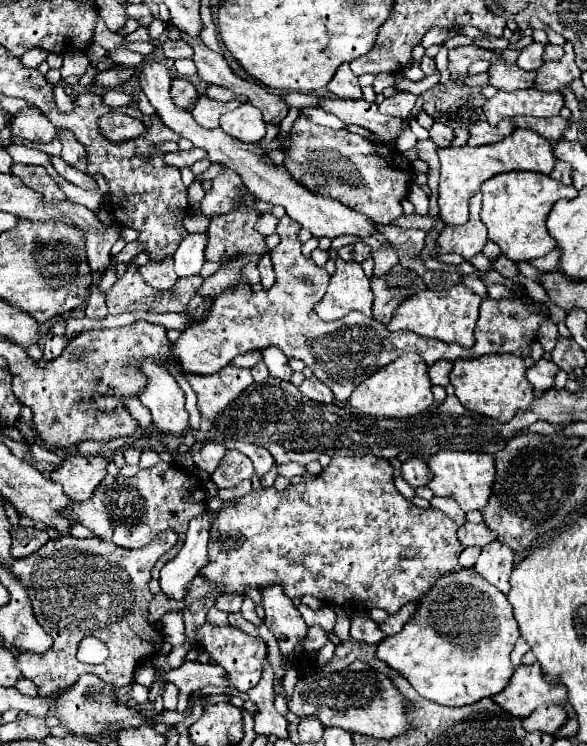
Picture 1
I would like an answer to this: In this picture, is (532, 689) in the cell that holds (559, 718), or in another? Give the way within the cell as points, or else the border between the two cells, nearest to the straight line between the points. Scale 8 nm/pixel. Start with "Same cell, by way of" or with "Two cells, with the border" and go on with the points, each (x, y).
Two cells, with the border (522, 721), (527, 716), (530, 716), (538, 707), (541, 707), (543, 704), (562, 705)

